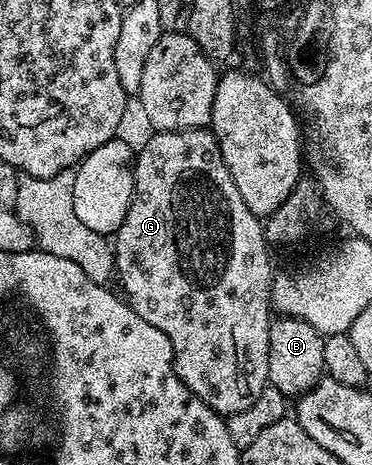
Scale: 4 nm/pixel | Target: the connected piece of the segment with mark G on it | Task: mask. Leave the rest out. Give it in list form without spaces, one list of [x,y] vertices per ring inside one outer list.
[[[209,128],[201,130],[159,130],[151,133],[151,135],[151,138],[143,144],[142,150],[140,146],[137,151],[134,159],[132,204],[128,208],[128,216],[124,216],[124,224],[120,224],[118,233],[113,235],[112,238],[116,278],[122,281],[123,291],[121,290],[121,293],[136,312],[136,316],[148,320],[148,324],[152,324],[152,328],[160,328],[160,332],[164,332],[164,336],[168,336],[174,353],[174,371],[180,376],[182,383],[218,414],[229,416],[248,408],[248,404],[252,404],[252,400],[256,400],[256,396],[260,396],[260,392],[268,384],[268,336],[270,335],[272,321],[271,247],[267,243],[263,223],[248,208],[248,204],[244,204],[236,184],[232,184],[232,176],[224,164],[213,130]]]

